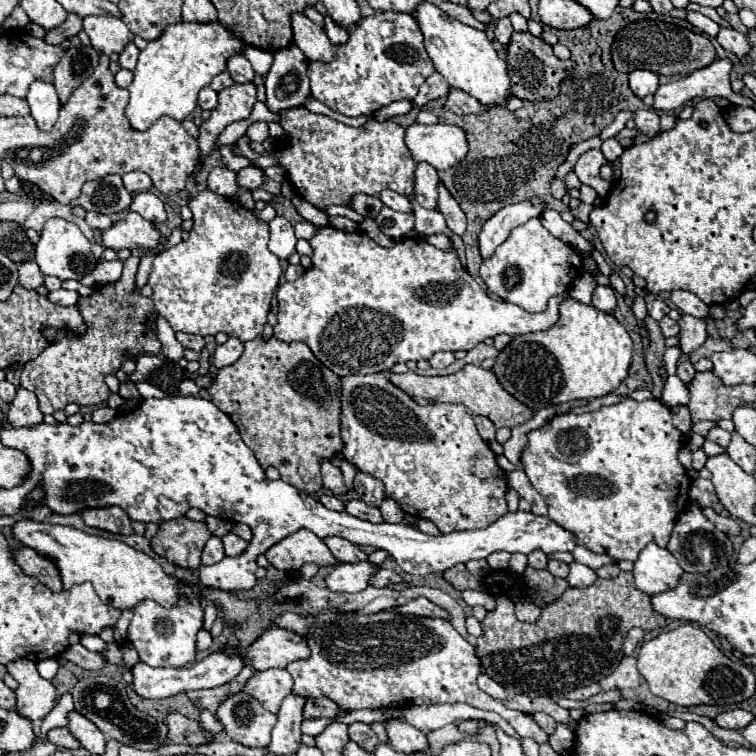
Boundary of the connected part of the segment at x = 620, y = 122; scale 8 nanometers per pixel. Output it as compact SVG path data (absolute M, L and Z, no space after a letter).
M623 110L617 114L615 120L605 128L599 137L604 141L608 138L615 137L623 128L628 120L633 118L633 113L628 110Z

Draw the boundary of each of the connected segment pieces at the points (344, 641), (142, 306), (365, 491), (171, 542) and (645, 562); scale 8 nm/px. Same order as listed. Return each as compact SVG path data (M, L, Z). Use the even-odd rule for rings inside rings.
M285 612L281 618L275 620L275 626L291 628L307 638L311 648L309 660L297 660L287 666L289 674L295 680L293 692L305 698L317 696L331 696L341 708L357 710L357 708L381 708L381 706L415 706L415 704L455 704L465 702L475 708L493 710L501 714L521 738L533 738L535 742L545 742L549 736L537 726L533 714L521 710L509 710L503 702L493 700L477 686L477 676L481 674L479 658L475 656L473 644L469 644L461 634L443 618L421 618L421 616L399 616L389 612L377 614L339 614L339 612L319 612L315 616L297 616Z
M129 256L123 264L123 276L117 282L105 284L93 292L89 298L79 298L77 306L83 312L87 322L87 334L69 338L63 330L45 328L43 336L51 342L35 360L27 362L21 372L21 386L31 390L39 400L39 410L43 414L53 414L63 410L69 402L79 406L91 406L105 402L109 388L103 378L115 374L123 360L125 352L131 354L159 354L161 344L155 338L155 306L151 298L143 298L133 292L135 274L139 266L139 256Z
M357 472L355 482L353 482L353 490L357 492L357 496L371 506L379 506L381 500L385 498L385 486L381 480L373 478L371 474L365 472Z
M185 516L159 524L157 534L151 538L151 548L181 568L199 568L201 552L211 532L205 522L195 522Z
M651 542L639 552L633 574L635 574L635 586L641 592L653 596L675 588L683 570L667 548L661 548L655 542Z

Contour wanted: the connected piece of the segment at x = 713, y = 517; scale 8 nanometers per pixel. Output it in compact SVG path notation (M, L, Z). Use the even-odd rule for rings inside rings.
M701 508L701 510L703 510L703 514L705 514L721 532L725 532L727 536L737 536L737 534L739 534L739 524L737 524L737 520L725 518L725 516L717 514L713 508Z

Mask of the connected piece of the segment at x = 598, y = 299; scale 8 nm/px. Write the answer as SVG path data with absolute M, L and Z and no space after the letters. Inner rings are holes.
M599 284L595 288L595 292L593 292L593 306L599 308L599 310L603 310L603 312L613 312L615 304L617 304L617 300L615 300L613 288Z

